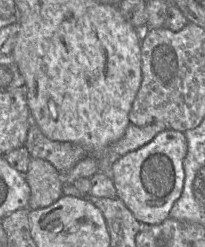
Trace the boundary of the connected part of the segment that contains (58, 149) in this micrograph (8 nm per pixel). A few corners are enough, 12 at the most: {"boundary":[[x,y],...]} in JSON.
{"boundary":[[32,118],[24,146],[62,176],[88,155],[76,143],[49,139]]}

